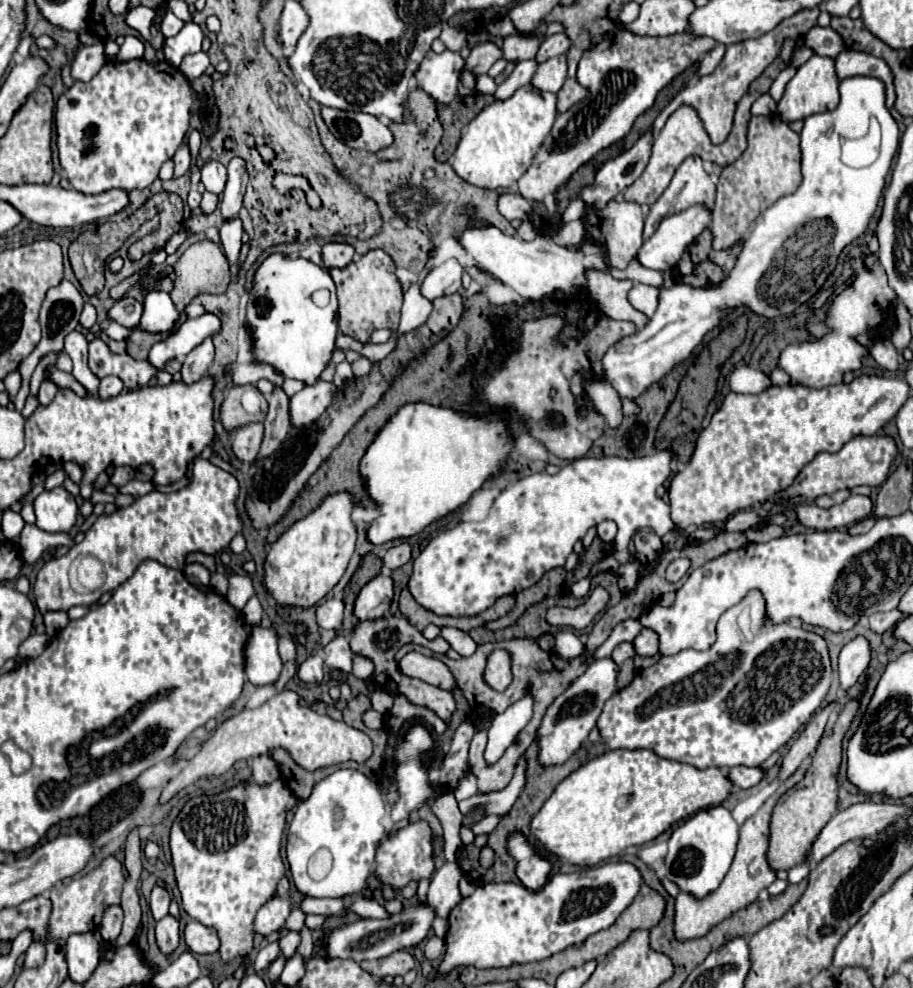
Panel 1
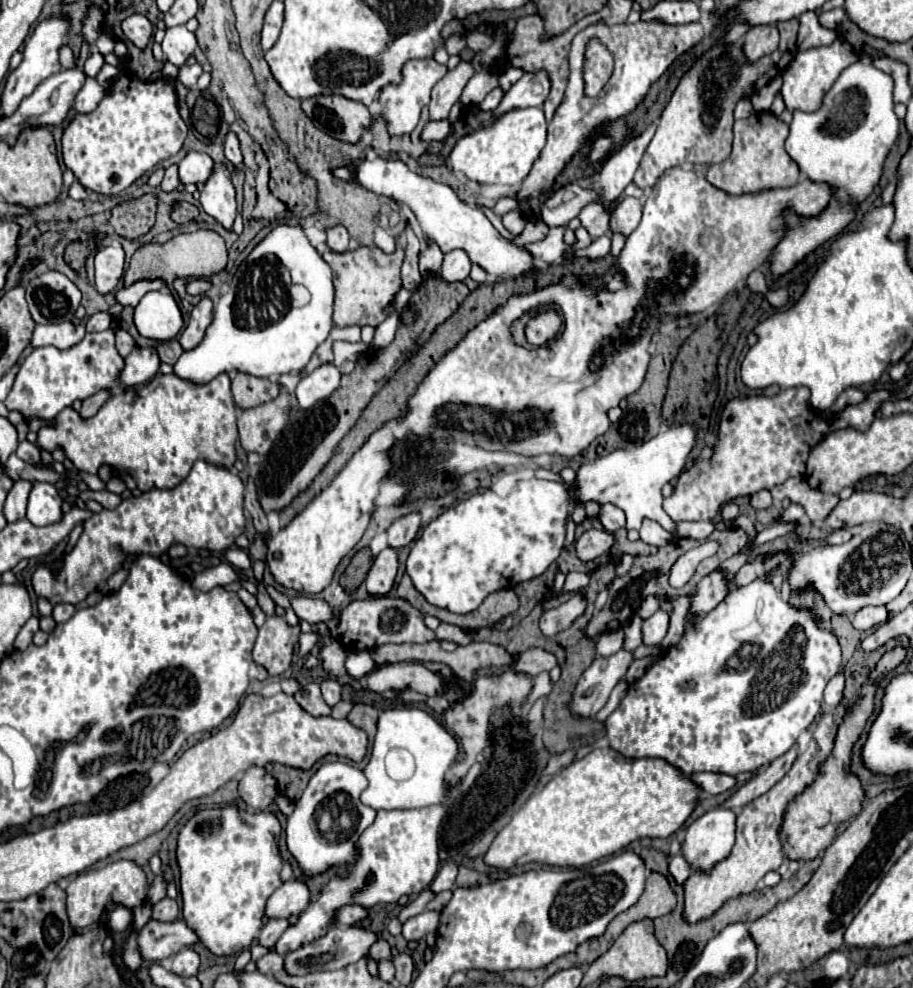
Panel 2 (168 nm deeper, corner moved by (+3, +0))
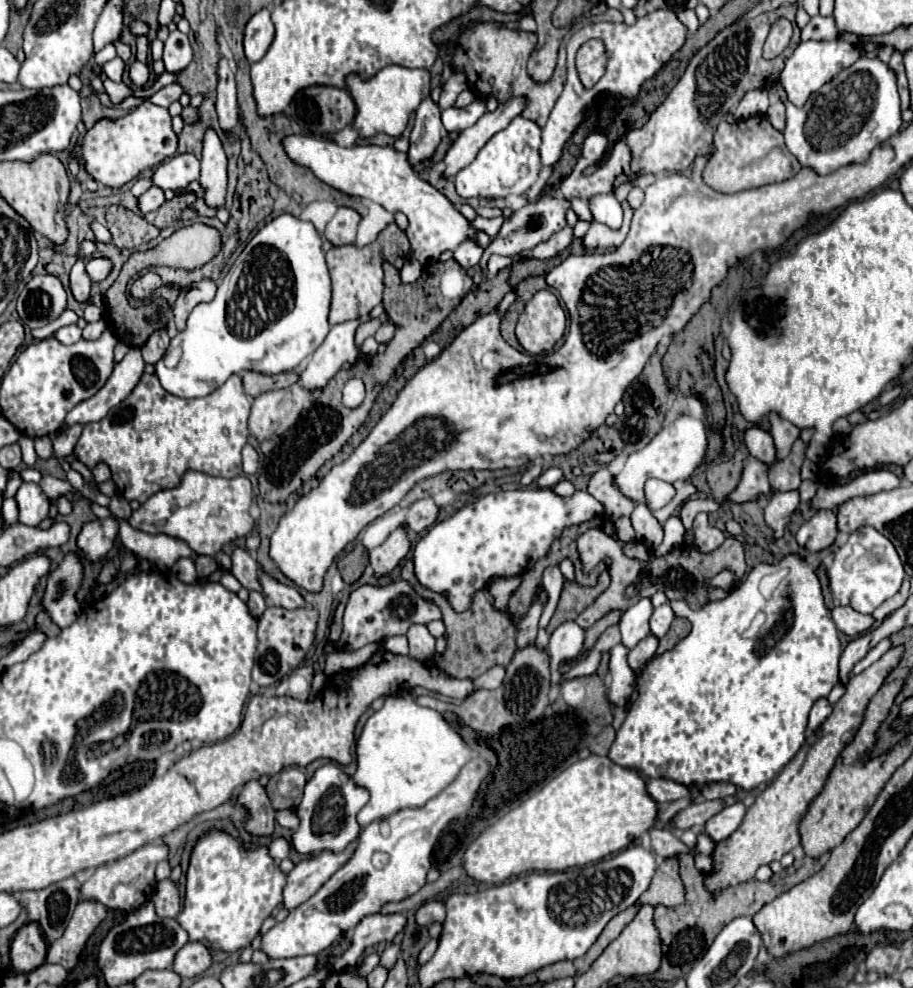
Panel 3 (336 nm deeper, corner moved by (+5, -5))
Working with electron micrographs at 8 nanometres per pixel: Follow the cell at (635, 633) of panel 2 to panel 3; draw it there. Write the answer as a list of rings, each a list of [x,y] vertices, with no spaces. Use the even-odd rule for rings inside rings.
[[[639,599],[635,605],[631,605],[621,621],[619,621],[619,629],[621,629],[621,637],[623,637],[623,645],[633,649],[641,639],[645,639],[649,635],[649,619],[653,613],[653,605],[651,599]]]

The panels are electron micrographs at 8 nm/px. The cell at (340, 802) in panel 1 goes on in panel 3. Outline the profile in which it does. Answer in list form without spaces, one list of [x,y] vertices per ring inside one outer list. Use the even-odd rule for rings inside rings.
[[[337,765],[319,767],[313,777],[305,785],[305,795],[297,807],[297,815],[301,819],[299,829],[293,833],[293,847],[299,853],[311,855],[321,849],[331,849],[335,853],[343,851],[357,835],[357,811],[369,801],[365,789],[357,787],[349,775],[345,775]]]

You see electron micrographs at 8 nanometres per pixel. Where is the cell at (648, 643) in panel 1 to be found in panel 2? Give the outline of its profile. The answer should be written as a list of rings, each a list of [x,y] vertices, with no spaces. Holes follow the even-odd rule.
[[[657,610],[651,618],[647,618],[643,622],[643,644],[645,646],[657,646],[665,634],[667,634],[667,628],[669,628],[669,614],[663,612],[663,610]]]

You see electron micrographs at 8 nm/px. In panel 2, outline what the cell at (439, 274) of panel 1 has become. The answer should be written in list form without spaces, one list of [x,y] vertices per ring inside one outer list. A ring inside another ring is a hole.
[[[453,250],[445,254],[443,266],[441,266],[441,278],[445,282],[463,282],[469,276],[471,260],[463,250]]]

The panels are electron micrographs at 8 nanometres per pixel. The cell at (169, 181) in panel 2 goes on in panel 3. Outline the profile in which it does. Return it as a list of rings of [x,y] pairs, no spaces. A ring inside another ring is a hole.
[[[151,187],[149,191],[145,191],[141,197],[137,197],[137,203],[139,203],[139,211],[141,213],[147,213],[147,211],[155,211],[157,207],[161,207],[165,201],[163,197],[163,191],[159,187]]]

